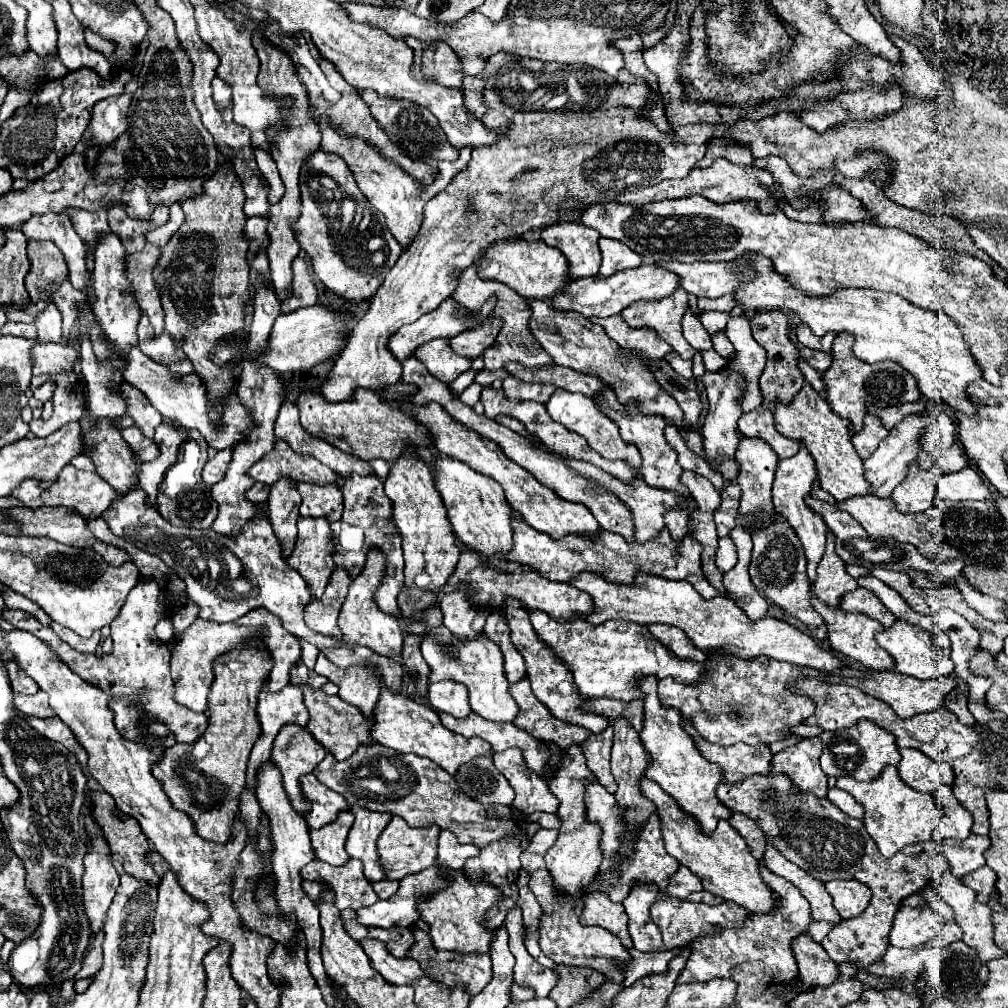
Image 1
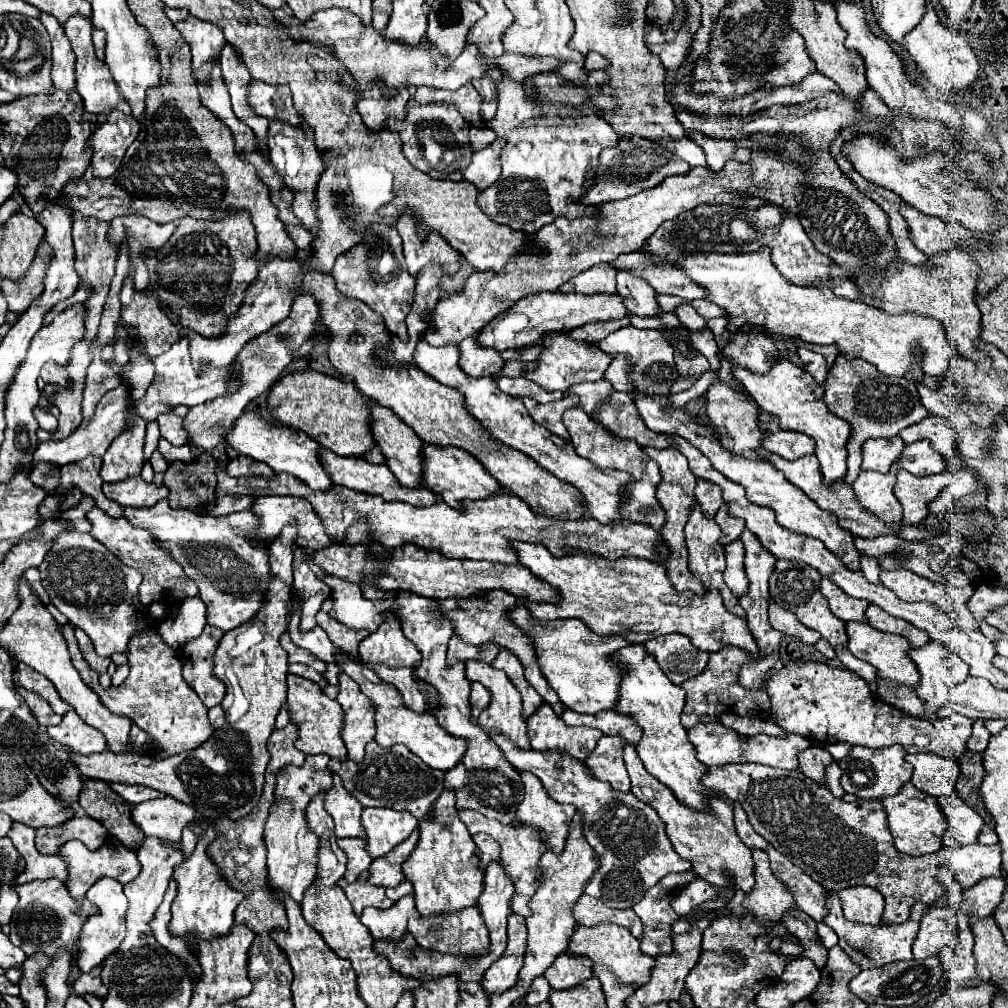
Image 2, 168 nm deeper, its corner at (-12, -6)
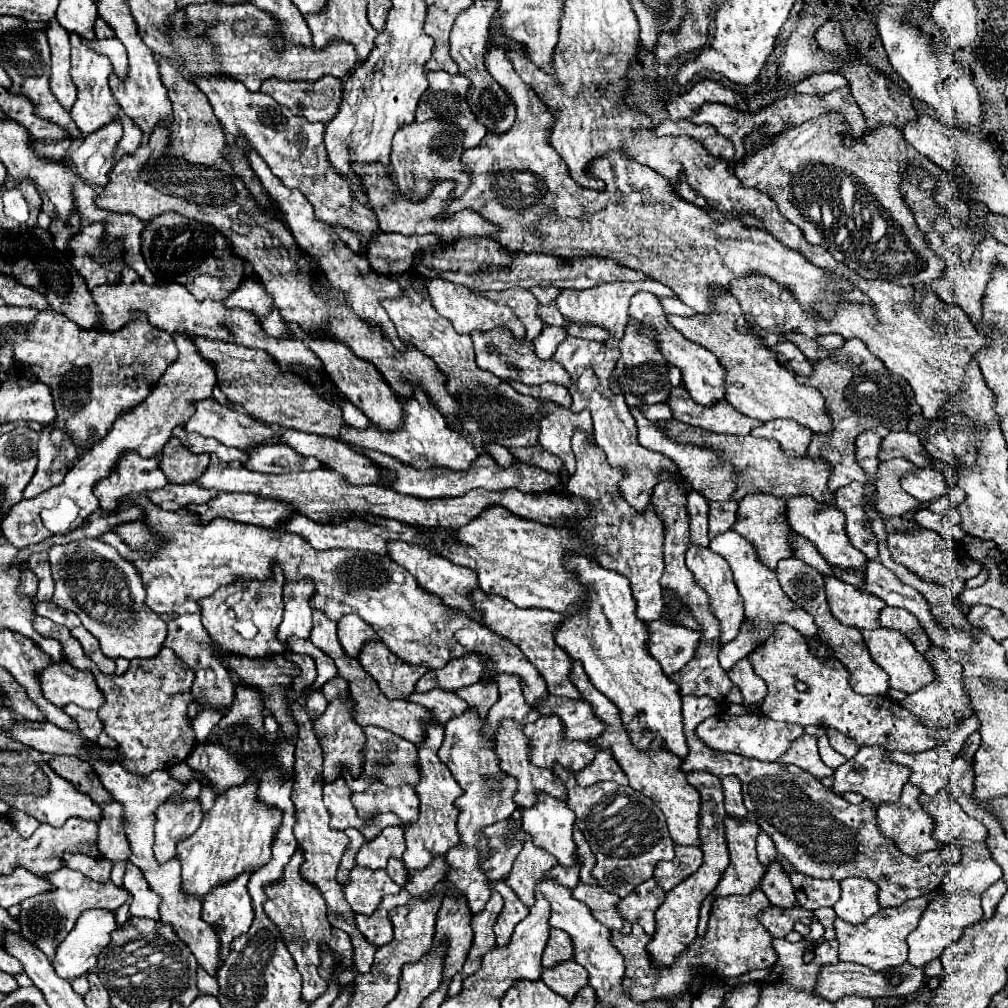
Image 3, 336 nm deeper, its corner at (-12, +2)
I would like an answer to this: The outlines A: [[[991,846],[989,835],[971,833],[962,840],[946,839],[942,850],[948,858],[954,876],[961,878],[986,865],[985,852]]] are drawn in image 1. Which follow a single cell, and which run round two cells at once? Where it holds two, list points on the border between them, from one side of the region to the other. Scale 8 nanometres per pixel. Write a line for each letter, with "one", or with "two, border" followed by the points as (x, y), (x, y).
A: one

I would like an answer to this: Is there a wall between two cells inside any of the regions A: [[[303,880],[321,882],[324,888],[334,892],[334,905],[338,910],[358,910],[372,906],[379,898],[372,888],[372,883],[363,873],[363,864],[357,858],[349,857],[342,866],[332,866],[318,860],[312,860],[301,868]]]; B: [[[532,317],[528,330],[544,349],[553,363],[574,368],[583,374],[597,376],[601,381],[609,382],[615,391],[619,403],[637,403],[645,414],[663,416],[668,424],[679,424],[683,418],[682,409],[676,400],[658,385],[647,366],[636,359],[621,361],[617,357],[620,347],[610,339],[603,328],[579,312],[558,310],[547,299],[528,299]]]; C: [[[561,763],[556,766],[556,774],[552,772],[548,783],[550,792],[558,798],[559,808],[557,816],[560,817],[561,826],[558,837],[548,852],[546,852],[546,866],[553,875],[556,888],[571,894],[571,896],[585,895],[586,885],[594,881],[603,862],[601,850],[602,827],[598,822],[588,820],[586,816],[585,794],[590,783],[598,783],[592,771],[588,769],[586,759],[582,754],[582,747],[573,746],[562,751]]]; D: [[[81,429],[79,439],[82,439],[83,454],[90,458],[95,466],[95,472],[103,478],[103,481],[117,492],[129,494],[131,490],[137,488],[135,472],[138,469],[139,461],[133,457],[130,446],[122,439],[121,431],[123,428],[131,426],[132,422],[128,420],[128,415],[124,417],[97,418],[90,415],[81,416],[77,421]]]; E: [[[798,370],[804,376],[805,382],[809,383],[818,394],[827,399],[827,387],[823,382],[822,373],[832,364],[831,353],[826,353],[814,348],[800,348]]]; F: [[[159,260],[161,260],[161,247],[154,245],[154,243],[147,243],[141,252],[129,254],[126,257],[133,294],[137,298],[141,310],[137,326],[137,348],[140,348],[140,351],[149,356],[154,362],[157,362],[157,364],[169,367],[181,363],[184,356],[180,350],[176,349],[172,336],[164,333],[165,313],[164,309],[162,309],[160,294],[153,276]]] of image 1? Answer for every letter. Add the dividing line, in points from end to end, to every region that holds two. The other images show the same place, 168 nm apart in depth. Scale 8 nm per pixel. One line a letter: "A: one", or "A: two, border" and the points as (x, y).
A: one
B: one
C: one
D: one
E: two, border (801, 357), (810, 365), (821, 373)
F: two, border (141, 313), (143, 312), (146, 315), (150, 326), (156, 333), (164, 333)

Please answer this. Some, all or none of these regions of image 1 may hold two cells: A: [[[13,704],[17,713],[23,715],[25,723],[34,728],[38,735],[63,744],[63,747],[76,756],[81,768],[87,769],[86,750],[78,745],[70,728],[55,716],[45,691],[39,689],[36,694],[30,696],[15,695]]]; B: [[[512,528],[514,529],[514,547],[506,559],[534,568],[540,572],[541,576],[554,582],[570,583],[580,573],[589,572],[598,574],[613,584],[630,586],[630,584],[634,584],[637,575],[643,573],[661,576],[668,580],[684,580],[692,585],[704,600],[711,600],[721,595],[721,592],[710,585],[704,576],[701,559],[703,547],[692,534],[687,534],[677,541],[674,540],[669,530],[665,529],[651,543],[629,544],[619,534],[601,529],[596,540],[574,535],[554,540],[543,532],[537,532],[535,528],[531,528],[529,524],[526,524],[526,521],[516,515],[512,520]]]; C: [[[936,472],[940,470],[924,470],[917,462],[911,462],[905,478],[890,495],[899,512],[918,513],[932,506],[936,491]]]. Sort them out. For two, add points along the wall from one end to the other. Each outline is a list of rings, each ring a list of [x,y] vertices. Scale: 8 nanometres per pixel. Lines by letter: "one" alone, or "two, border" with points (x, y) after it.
A: two, border (23, 715), (33, 715), (36, 717), (54, 716)
B: one
C: one

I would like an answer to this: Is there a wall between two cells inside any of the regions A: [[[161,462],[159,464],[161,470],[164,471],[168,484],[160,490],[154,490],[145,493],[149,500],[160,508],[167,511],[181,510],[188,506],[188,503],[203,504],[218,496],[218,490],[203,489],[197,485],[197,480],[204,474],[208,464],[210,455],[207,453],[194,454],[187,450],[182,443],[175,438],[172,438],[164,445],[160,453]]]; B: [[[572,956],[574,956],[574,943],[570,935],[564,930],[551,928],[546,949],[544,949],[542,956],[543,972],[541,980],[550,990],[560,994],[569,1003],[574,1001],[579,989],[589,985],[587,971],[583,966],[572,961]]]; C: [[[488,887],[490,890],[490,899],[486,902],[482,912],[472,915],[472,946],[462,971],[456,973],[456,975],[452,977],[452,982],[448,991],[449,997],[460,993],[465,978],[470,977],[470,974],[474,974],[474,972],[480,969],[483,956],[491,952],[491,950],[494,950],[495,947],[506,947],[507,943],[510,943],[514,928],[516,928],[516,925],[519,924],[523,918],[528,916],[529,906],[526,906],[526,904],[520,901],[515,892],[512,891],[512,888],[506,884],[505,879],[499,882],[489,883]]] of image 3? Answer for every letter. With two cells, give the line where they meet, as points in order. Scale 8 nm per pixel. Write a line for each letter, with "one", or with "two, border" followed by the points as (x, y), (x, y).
A: two, border (168, 481), (173, 483), (196, 482)
B: two, border (571, 961), (561, 961), (556, 965), (543, 968)
C: two, border (495, 883), (494, 888), (503, 900), (503, 906), (492, 928), (496, 946)

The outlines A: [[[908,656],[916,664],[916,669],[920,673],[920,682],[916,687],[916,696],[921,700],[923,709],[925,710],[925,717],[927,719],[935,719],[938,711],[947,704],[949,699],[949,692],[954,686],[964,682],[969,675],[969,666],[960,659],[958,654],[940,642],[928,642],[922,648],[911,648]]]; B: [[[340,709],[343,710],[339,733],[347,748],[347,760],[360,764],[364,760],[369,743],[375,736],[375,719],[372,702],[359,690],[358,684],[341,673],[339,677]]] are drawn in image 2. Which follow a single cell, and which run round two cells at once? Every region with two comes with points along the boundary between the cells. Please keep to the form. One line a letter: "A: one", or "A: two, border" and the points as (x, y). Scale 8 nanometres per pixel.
A: one
B: one

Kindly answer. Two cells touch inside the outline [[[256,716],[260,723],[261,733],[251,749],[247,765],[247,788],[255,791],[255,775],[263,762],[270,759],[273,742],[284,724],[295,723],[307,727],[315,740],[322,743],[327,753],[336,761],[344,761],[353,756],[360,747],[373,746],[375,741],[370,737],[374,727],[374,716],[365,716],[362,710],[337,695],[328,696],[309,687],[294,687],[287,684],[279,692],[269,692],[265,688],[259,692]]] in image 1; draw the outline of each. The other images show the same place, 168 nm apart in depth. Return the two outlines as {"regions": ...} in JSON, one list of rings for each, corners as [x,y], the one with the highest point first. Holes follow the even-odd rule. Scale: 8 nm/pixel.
{"regions":[[[[287,684],[285,688],[282,688],[279,692],[269,692],[265,688],[259,692],[256,716],[258,723],[260,723],[261,733],[255,740],[254,747],[251,749],[250,757],[247,765],[247,788],[251,791],[255,791],[255,775],[263,762],[267,762],[270,759],[272,753],[273,742],[278,735],[278,731],[281,730],[284,724],[295,723],[302,727],[307,727],[309,722],[309,713],[306,709],[306,703],[304,703],[304,696],[301,687],[294,687],[292,684]]],[[[301,687],[304,696],[304,703],[309,713],[307,728],[315,740],[322,743],[327,753],[332,754],[336,761],[344,761],[353,756],[360,747],[373,746],[375,741],[370,737],[374,727],[374,716],[365,716],[362,710],[350,702],[346,702],[337,695],[328,696],[319,691],[312,691],[312,688]]]]}

